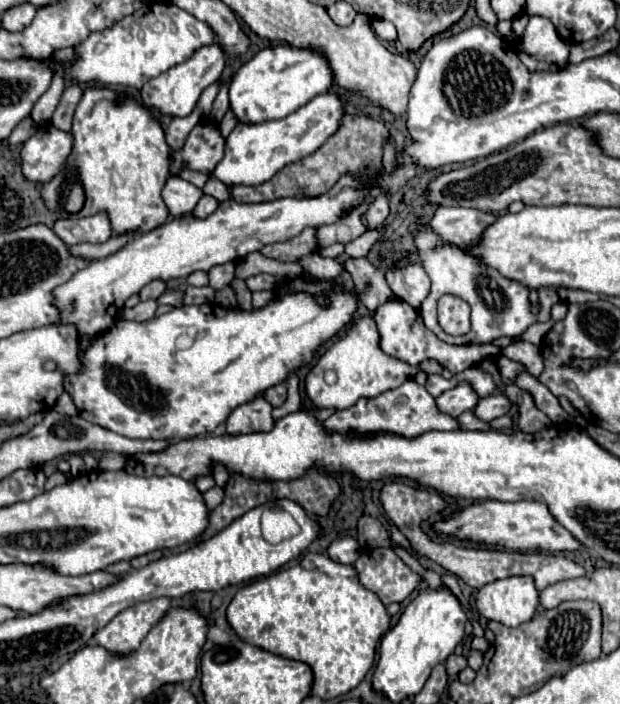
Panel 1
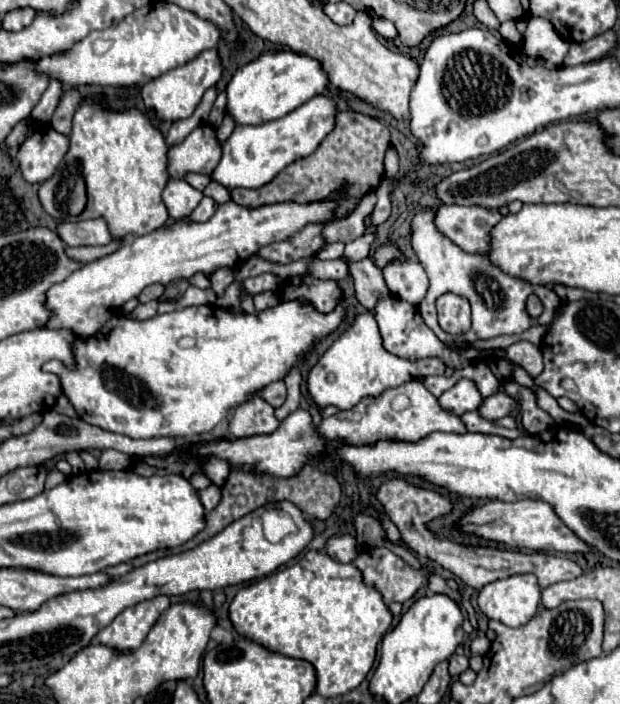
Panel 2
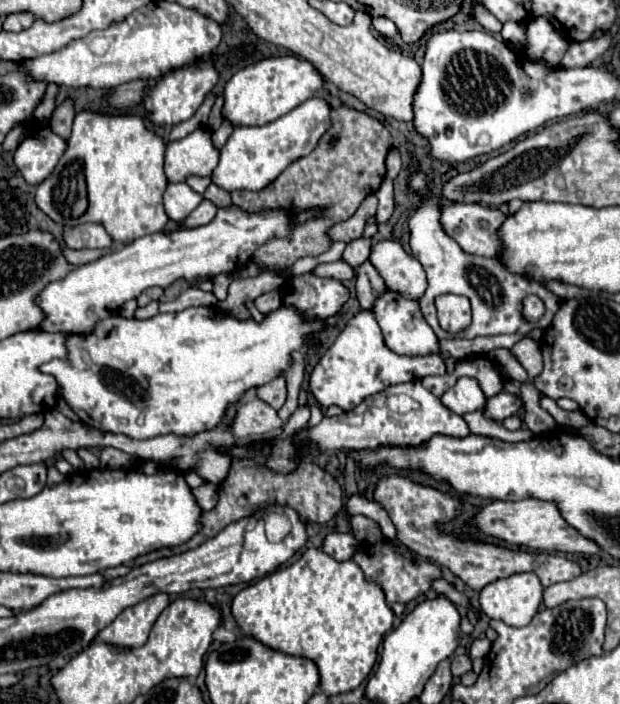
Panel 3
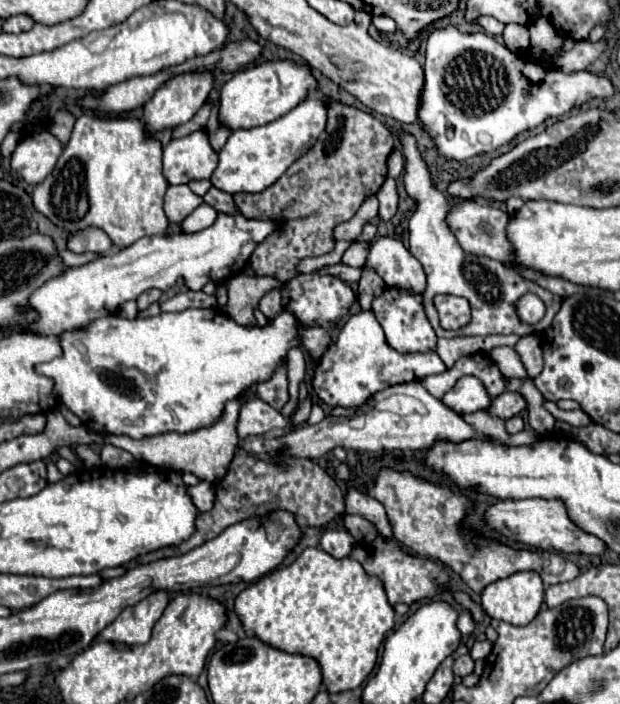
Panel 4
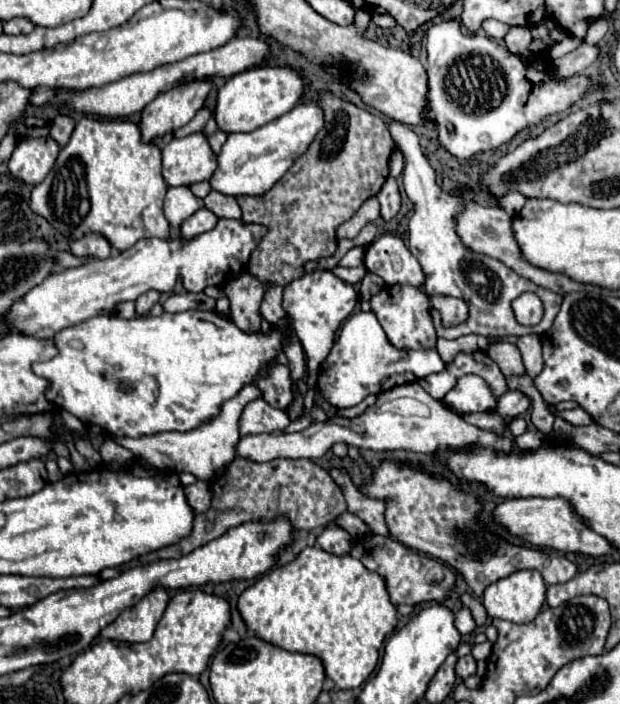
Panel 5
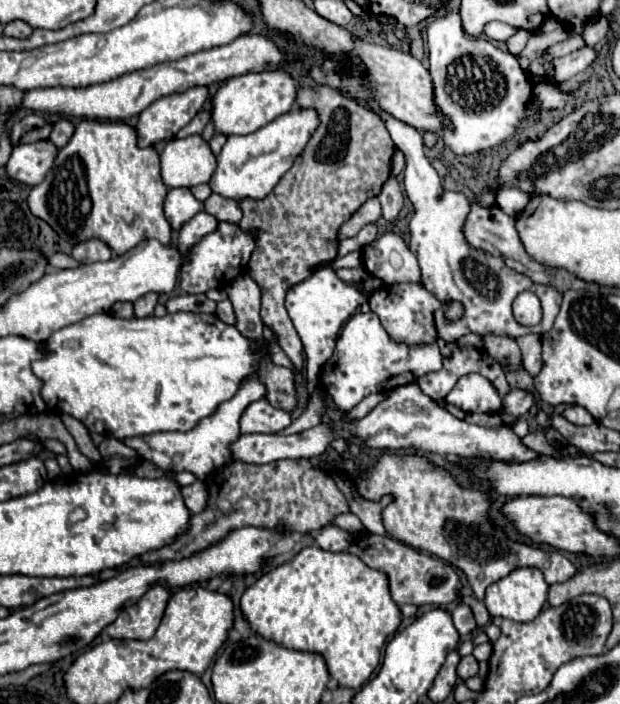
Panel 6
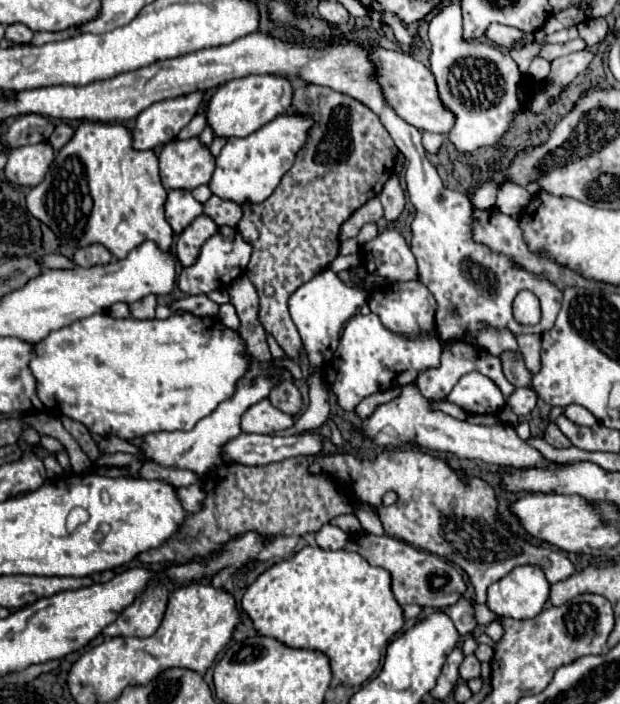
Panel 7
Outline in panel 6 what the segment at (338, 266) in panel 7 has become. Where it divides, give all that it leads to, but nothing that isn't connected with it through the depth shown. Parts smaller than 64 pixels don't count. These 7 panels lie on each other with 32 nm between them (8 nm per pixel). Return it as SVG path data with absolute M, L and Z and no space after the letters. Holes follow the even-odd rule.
M356 250L356 252L350 252L350 254L342 256L342 258L336 258L332 268L334 268L334 270L338 270L338 268L356 268L356 266L360 266L360 264L362 264L362 252Z

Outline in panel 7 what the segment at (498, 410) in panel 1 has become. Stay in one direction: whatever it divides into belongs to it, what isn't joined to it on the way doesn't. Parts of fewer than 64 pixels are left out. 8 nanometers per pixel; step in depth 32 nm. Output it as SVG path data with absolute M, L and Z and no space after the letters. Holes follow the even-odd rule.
M516 388L512 396L506 398L506 406L510 406L510 410L516 416L528 416L536 406L536 402L538 402L538 396L532 388Z

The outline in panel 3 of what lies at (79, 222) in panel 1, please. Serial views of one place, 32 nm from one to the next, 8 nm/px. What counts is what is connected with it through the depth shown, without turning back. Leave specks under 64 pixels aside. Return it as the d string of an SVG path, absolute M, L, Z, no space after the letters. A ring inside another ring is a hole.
M80 224L80 226L64 226L62 238L68 248L110 248L114 242L108 236L102 224Z

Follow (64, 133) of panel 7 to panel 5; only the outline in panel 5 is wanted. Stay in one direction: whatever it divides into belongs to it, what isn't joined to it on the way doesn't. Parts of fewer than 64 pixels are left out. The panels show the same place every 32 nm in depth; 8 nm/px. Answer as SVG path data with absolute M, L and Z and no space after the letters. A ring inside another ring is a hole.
M58 114L52 124L50 124L50 136L60 144L60 146L66 146L70 136L72 136L72 130L74 130L74 118L68 116L68 114Z

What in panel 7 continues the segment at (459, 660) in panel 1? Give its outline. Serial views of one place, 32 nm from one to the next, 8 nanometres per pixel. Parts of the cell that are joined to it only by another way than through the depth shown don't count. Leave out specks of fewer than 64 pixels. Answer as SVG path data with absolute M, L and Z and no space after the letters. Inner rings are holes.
M474 654L466 656L458 668L458 674L462 680L470 680L470 678L478 678L480 676L480 662Z

